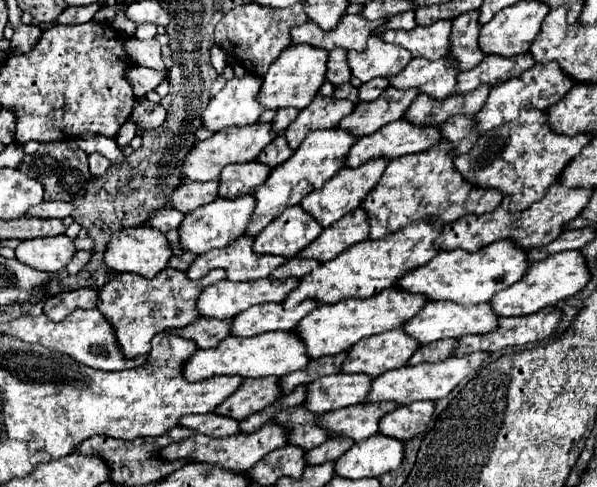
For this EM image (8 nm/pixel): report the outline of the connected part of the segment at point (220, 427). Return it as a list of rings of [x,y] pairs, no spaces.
[[[214,412],[208,414],[190,414],[190,416],[182,416],[178,420],[178,426],[190,428],[190,430],[198,430],[204,436],[212,436],[212,438],[226,438],[232,434],[238,434],[238,422],[234,422],[234,418],[222,418]]]

